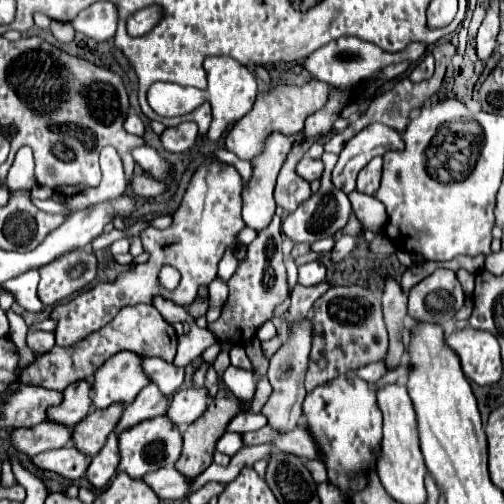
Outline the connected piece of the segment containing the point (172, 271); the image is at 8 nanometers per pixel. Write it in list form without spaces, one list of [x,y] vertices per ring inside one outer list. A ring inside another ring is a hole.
[[[162,266],[162,270],[158,272],[158,282],[160,282],[162,288],[174,290],[178,286],[178,282],[180,282],[180,272],[176,268],[172,268],[172,266]]]

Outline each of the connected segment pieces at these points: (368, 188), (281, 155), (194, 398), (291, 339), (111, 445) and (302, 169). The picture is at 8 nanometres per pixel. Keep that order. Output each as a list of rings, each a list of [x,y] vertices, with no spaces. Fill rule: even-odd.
[[[378,156],[358,174],[358,192],[374,196],[380,186],[380,174],[382,174],[382,158]]]
[[[274,132],[274,134],[268,136],[264,152],[252,160],[252,176],[250,176],[250,180],[242,188],[242,202],[244,202],[242,218],[244,218],[246,226],[262,230],[262,228],[266,228],[270,224],[270,220],[274,216],[274,210],[276,210],[276,202],[274,202],[274,196],[272,196],[274,194],[274,186],[276,186],[276,176],[280,172],[280,166],[286,160],[286,154],[290,152],[290,148],[300,144],[302,138],[304,138],[302,134],[282,136],[280,132]]]
[[[188,388],[188,390],[178,390],[170,402],[170,408],[166,412],[168,420],[178,426],[186,428],[190,426],[208,406],[208,390],[206,388]]]
[[[306,318],[304,322],[288,328],[288,336],[284,336],[282,348],[270,358],[268,380],[274,388],[274,392],[270,394],[268,402],[262,406],[262,414],[268,418],[268,426],[272,430],[276,430],[278,434],[284,434],[284,432],[290,432],[292,428],[296,428],[298,420],[302,416],[302,400],[306,396],[304,374],[308,368],[310,342],[312,342],[312,326],[310,326],[310,320]]]
[[[112,432],[104,444],[104,448],[90,460],[90,466],[84,474],[84,478],[94,488],[104,488],[116,474],[118,468],[118,436]]]
[[[304,156],[304,158],[300,160],[296,172],[298,172],[304,180],[312,182],[312,180],[318,180],[318,178],[322,176],[322,172],[324,172],[324,164],[322,164],[322,160],[314,160],[314,158]]]

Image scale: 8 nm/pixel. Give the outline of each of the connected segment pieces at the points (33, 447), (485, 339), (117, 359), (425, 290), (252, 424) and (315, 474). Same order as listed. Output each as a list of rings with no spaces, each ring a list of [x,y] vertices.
[[[42,422],[42,424],[36,424],[34,428],[12,430],[10,442],[18,452],[32,458],[40,452],[68,446],[70,436],[72,436],[70,428],[66,428],[66,426],[54,424],[54,422]]]
[[[466,326],[454,330],[446,342],[460,356],[462,370],[466,378],[474,380],[480,386],[494,384],[502,376],[502,358],[498,340],[484,330]]]
[[[118,352],[96,368],[92,378],[92,404],[96,408],[130,404],[130,400],[134,400],[134,396],[150,384],[140,362],[142,358],[134,352]]]
[[[438,268],[408,294],[408,314],[416,322],[446,324],[464,304],[464,292],[454,270]]]
[[[238,412],[232,420],[228,430],[230,432],[252,432],[252,430],[260,430],[262,426],[266,426],[266,418],[262,414],[254,414],[254,412]]]
[[[306,460],[304,465],[311,472],[314,481],[318,484],[328,481],[326,467],[321,461],[318,460]]]

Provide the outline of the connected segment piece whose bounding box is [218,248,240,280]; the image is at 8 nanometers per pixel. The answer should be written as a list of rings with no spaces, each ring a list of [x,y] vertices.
[[[228,248],[228,252],[226,252],[226,256],[220,260],[220,266],[218,266],[218,276],[222,276],[222,278],[230,278],[234,272],[236,272],[236,268],[238,268],[238,260],[236,260],[236,256],[234,256],[233,248]]]

